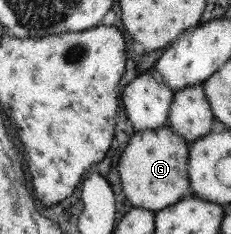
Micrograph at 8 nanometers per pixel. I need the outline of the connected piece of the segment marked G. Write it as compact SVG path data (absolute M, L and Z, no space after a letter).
M168 123L154 129L133 132L117 164L122 191L128 203L134 208L155 212L184 197L189 191L188 148L187 141Z

